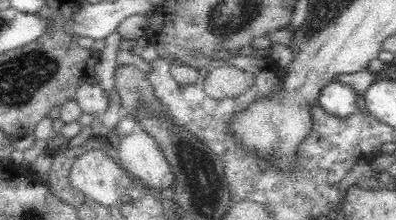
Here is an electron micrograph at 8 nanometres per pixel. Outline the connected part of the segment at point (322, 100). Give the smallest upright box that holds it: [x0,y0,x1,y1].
[317,79,358,117]

